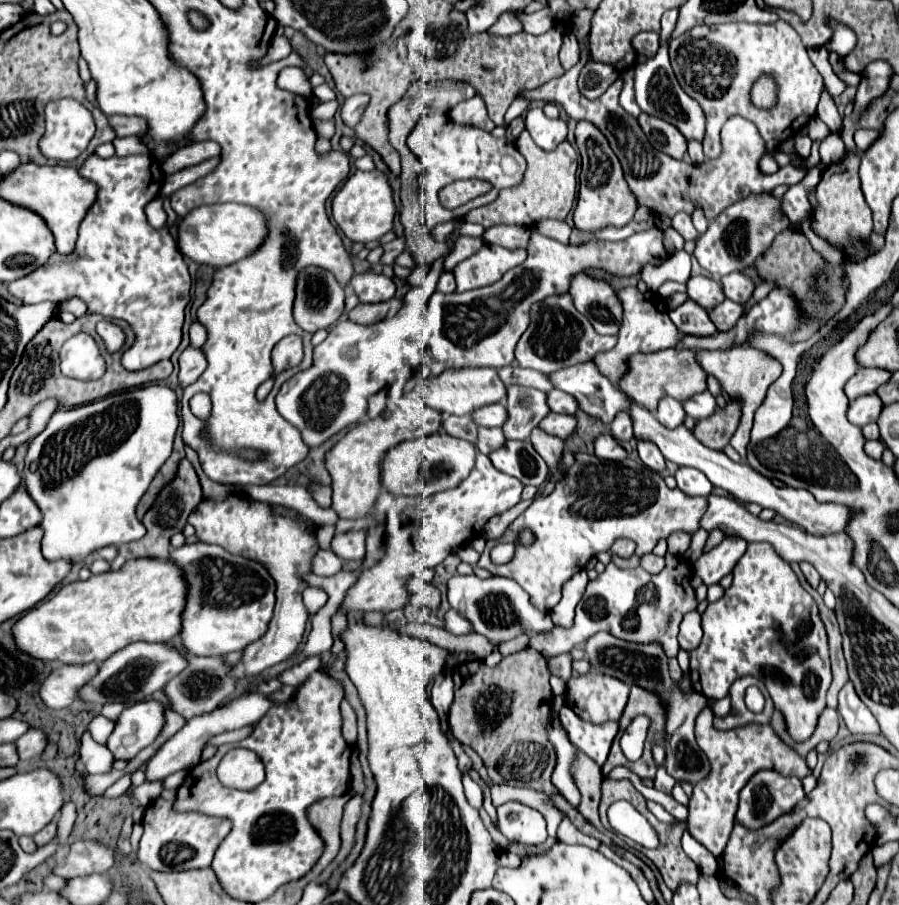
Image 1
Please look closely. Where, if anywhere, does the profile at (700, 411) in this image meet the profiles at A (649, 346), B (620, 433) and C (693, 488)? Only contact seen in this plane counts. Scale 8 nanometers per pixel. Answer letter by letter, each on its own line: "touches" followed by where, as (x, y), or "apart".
A: apart
B: apart
C: apart

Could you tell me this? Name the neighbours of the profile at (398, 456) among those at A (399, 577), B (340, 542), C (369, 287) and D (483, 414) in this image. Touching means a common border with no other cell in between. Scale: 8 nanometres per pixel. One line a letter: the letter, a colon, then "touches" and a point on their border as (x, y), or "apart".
A: touches (460, 481)
B: apart
C: apart
D: apart

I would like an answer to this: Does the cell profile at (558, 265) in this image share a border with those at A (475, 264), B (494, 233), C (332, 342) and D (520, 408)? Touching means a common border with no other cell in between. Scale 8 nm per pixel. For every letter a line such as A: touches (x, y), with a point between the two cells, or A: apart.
A: touches (518, 265)
B: touches (528, 239)
C: touches (430, 296)
D: apart

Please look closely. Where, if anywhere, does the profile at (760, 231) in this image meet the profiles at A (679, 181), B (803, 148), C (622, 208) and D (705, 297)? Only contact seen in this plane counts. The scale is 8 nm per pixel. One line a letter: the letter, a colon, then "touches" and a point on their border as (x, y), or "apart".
A: touches (739, 200)
B: apart
C: apart
D: touches (710, 275)

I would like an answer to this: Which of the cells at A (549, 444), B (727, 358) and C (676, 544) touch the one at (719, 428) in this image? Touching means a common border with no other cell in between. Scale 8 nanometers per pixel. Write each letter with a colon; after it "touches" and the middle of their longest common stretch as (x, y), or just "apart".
A: apart
B: touches (740, 415)
C: apart

